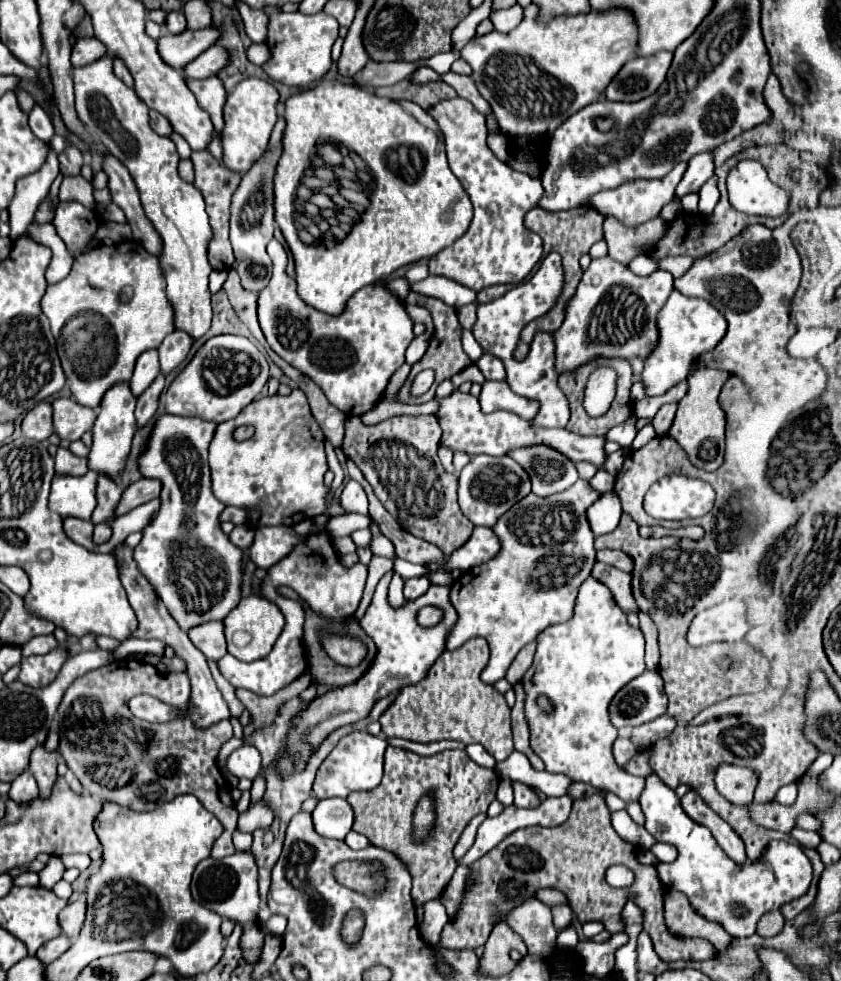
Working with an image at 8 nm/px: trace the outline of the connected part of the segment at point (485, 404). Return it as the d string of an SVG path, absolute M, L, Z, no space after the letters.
M487 380L483 384L479 402L481 402L483 412L489 412L489 410L519 410L517 414L525 416L525 418L533 418L537 408L539 408L535 404L535 400L529 400L525 396L517 396L505 380L503 382Z

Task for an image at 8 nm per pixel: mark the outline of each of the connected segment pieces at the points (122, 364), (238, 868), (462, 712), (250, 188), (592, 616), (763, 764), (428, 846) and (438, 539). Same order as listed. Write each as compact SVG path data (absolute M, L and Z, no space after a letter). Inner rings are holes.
M133 240L121 242L115 248L97 246L81 256L75 256L69 276L57 284L47 286L45 296L41 298L41 310L49 318L67 384L79 404L89 408L99 406L107 388L111 388L115 382L131 378L137 356L149 348L157 348L163 338L173 332L173 308L169 308L165 286L167 284L161 274L157 256L145 252L145 248ZM97 272L102 272L108 283L117 283L117 286L95 286L91 279L94 275L96 277Z
M235 852L233 856L221 858L221 860L203 860L195 868L193 882L191 882L193 898L203 904L205 908L217 912L223 918L233 920L243 928L241 934L241 950L249 964L257 964L261 960L261 950L265 942L265 932L259 922L259 910L261 910L261 898L257 892L257 866L251 852Z
M475 638L465 642L459 650L445 652L431 668L429 676L415 686L405 686L395 702L385 710L385 714L379 718L383 734L385 736L397 736L413 742L437 742L437 740L459 740L463 744L481 744L497 762L505 760L513 750L514 743L511 738L511 708L505 702L505 696L499 694L493 686L483 684L479 680L479 674L487 665L490 650L484 638Z
M281 144L275 148L267 148L259 160L251 166L247 174L243 174L237 192L233 194L231 208L231 246L237 258L237 272L241 276L241 284L245 290L259 292L267 286L271 278L271 258L267 256L267 244L273 238L275 230L275 208L273 208L273 176L277 168L277 160L281 158Z
M589 576L579 588L571 620L567 620L565 624L553 624L545 628L541 636L537 636L535 660L521 680L521 684L525 686L525 720L531 730L531 748L545 762L545 770L565 774L575 782L585 782L595 788L609 790L617 794L625 804L639 800L645 788L645 780L621 772L613 760L611 748L617 738L617 728L613 728L609 720L609 704L621 686L625 686L645 670L643 644L645 642L641 630L633 628L627 622L627 614L617 608L617 602L613 600L609 588L605 584L599 584L597 578ZM539 694L545 694L555 704L555 714L545 714L535 704L535 698Z
M801 672L801 678L789 684L789 696L783 696L779 704L773 708L773 714L769 716L727 714L698 726L677 725L667 738L657 740L649 748L649 766L655 770L655 774L673 790L679 784L689 784L693 790L697 790L701 798L741 836L749 860L757 860L765 850L765 846L769 844L769 840L773 840L779 834L757 826L747 806L731 804L717 792L713 782L715 768L721 762L729 762L729 764L747 766L753 772L757 772L759 784L753 796L755 804L771 802L781 786L801 780L801 776L807 772L807 768L819 754L817 748L803 738L805 682L807 682L805 672Z
M387 746L385 750L385 776L375 790L353 792L347 796L355 812L353 830L365 834L373 846L395 852L413 876L413 902L419 906L427 900L439 898L447 886L457 862L453 858L453 846L467 826L467 822L487 812L489 804L495 800L499 778L495 770L481 768L469 760L465 750L445 750L435 756L417 756L409 750ZM433 794L435 806L435 826L423 838L415 840L413 834L413 812L419 800Z
M347 416L343 452L357 464L401 528L437 544L443 554L451 554L469 540L475 526L465 520L457 504L457 474L445 472L437 456L439 440L433 438L441 440L435 416L397 416L375 426L363 424L359 416ZM409 466L415 470L413 478Z

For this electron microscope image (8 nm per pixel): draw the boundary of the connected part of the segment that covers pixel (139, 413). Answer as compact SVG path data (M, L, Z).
M157 376L157 380L153 380L153 384L137 398L137 408L135 408L135 418L137 418L137 426L143 426L147 424L153 414L157 412L157 400L159 400L159 394L165 386L165 376Z

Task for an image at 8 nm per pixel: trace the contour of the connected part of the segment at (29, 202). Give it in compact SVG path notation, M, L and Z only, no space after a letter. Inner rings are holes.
M51 150L49 158L41 170L37 170L35 174L29 174L17 182L17 192L7 208L11 242L17 240L17 236L21 236L27 230L27 224L35 218L35 212L37 212L39 204L43 202L43 198L47 196L49 186L53 184L57 174L59 174L59 162L57 162L57 154Z

